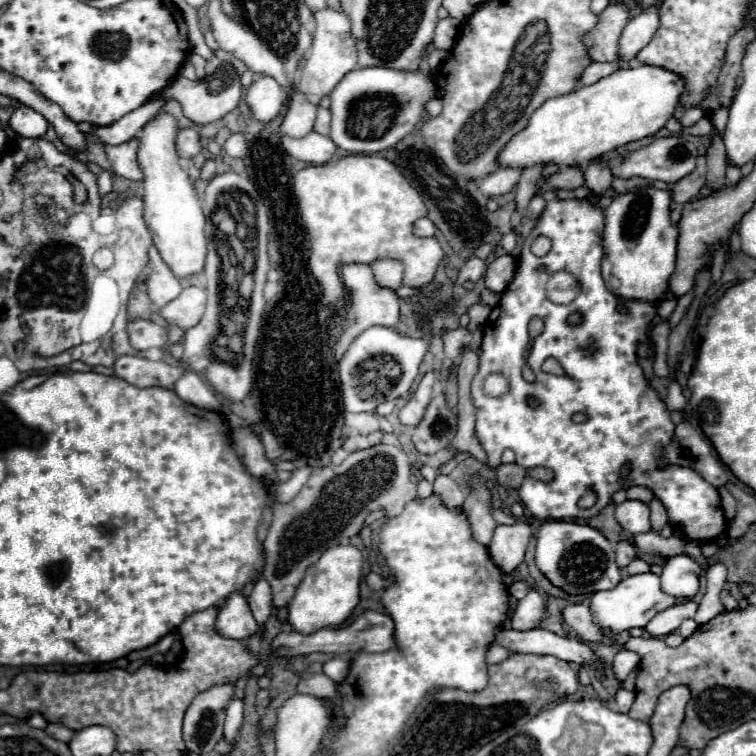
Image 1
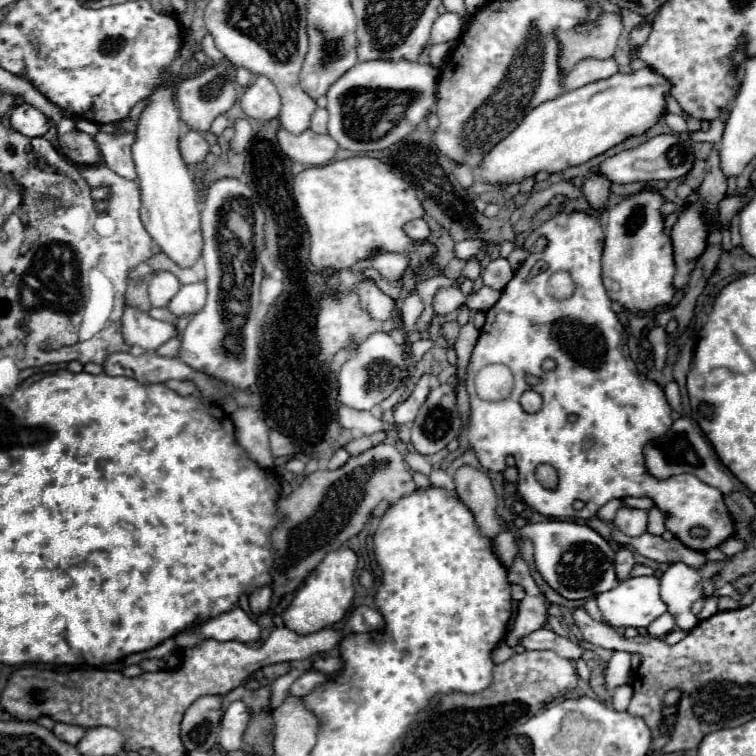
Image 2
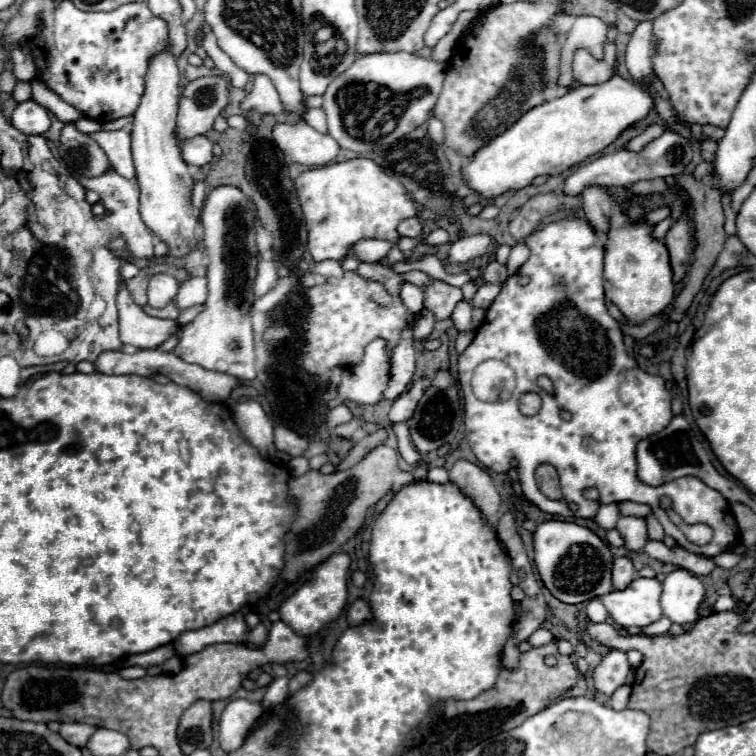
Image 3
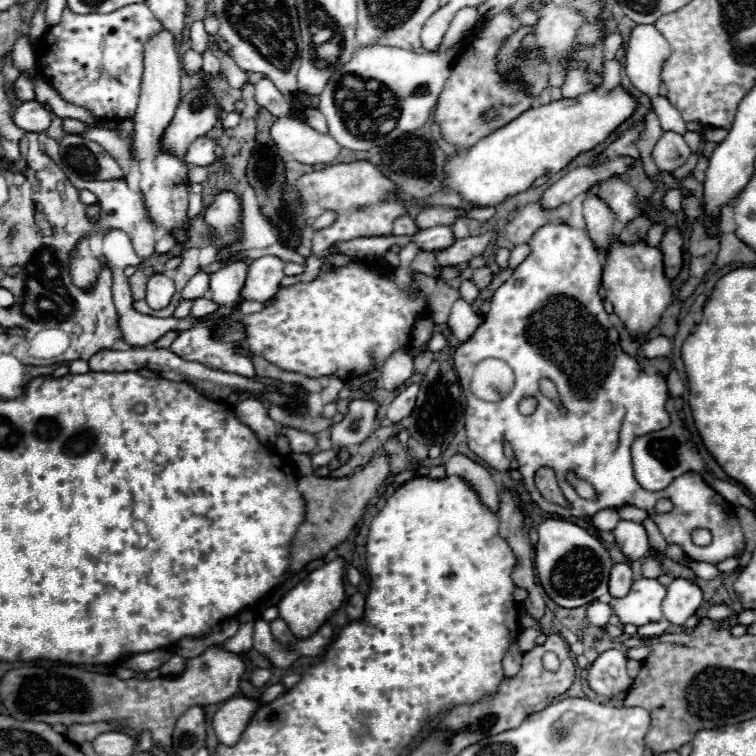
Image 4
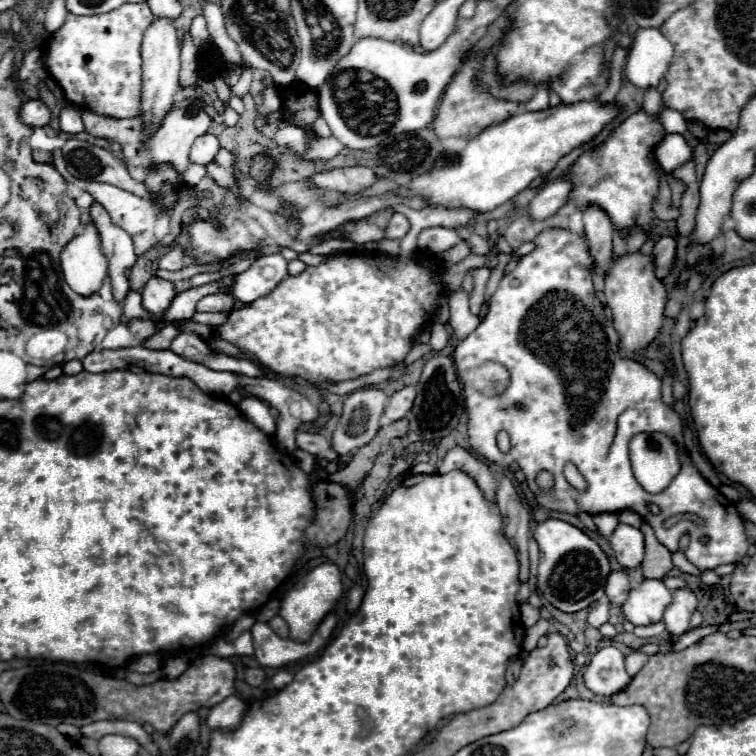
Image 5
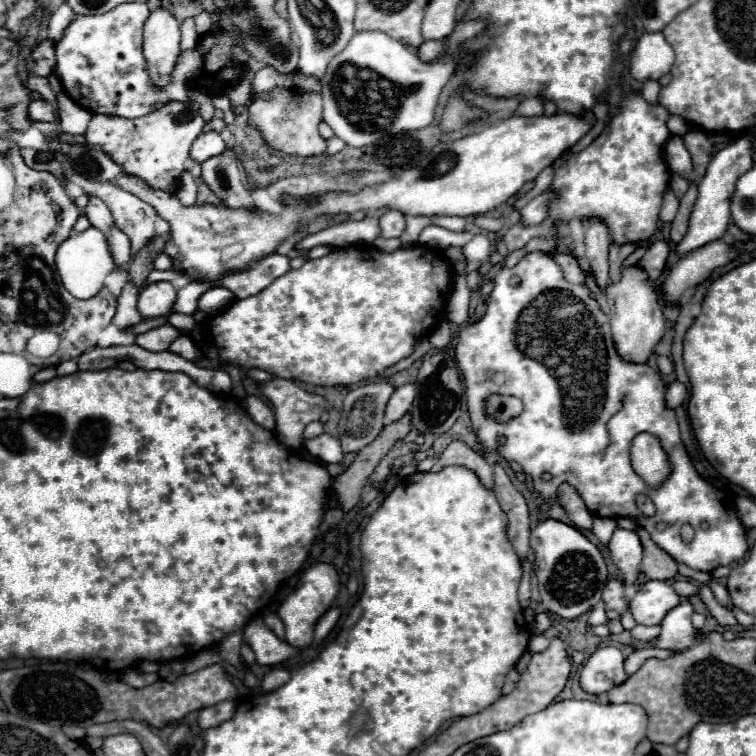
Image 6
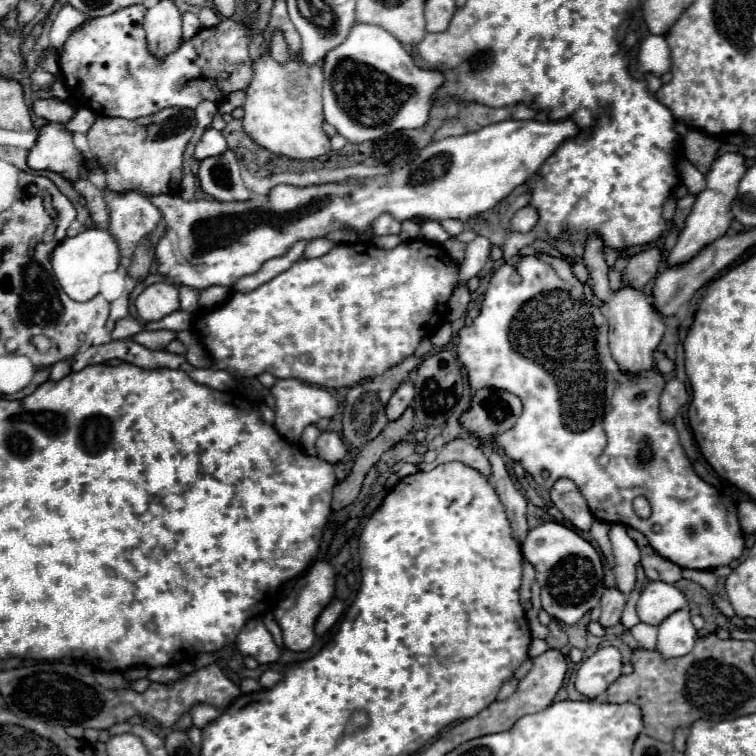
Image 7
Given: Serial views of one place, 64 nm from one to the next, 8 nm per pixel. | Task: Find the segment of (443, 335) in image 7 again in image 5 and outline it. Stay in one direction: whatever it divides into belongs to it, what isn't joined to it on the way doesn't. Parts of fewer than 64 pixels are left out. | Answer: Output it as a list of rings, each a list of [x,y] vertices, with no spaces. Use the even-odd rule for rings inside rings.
[[[434,324],[434,332],[432,332],[432,340],[430,340],[430,348],[432,350],[442,350],[448,342],[448,330],[444,324]]]

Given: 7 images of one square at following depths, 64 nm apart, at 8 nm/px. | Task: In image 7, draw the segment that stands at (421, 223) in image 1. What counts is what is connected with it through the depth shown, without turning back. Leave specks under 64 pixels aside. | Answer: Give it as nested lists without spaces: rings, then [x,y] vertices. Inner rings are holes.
[[[382,214],[380,218],[376,218],[376,222],[372,222],[372,232],[376,232],[376,236],[388,236],[388,234],[400,234],[402,222],[396,222],[396,218],[392,218],[390,214]]]

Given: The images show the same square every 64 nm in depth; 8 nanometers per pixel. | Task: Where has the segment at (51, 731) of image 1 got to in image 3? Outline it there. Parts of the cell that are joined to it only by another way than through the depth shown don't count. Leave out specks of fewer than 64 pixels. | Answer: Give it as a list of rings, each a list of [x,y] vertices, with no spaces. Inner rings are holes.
[[[62,722],[58,734],[60,734],[66,742],[70,742],[72,746],[82,748],[82,746],[86,744],[86,740],[92,736],[94,730],[96,730],[96,728],[94,728],[94,726],[88,726],[88,724],[66,724],[66,722]]]

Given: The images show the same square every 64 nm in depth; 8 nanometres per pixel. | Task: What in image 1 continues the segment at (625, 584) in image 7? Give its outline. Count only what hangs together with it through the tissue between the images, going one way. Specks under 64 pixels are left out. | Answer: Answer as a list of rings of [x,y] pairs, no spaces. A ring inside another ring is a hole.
[[[624,500],[622,504],[616,504],[616,520],[624,530],[630,534],[642,534],[650,532],[650,510],[648,504],[636,502],[636,500]]]

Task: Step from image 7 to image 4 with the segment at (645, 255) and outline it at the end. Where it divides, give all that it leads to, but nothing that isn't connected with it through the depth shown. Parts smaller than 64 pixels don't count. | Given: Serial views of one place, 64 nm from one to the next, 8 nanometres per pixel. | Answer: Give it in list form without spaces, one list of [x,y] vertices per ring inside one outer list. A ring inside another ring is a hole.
[[[670,228],[660,242],[660,250],[664,254],[664,270],[670,280],[676,278],[682,270],[682,262],[684,262],[682,246],[684,246],[684,238],[682,238],[680,228]]]

